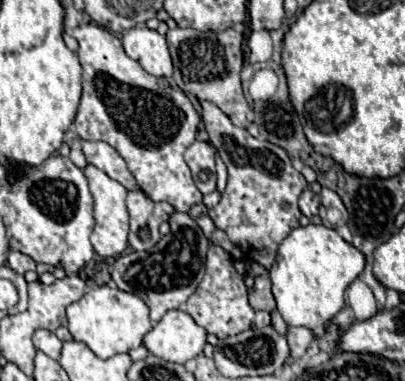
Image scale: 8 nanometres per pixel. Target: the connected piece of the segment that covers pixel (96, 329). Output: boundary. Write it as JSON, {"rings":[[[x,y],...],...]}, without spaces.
{"rings":[[[97,286],[87,290],[81,300],[73,302],[67,308],[67,320],[67,328],[73,334],[73,340],[89,346],[91,352],[101,360],[141,346],[143,336],[151,330],[149,308],[145,306],[145,302],[139,296],[127,294],[115,286]]]}

